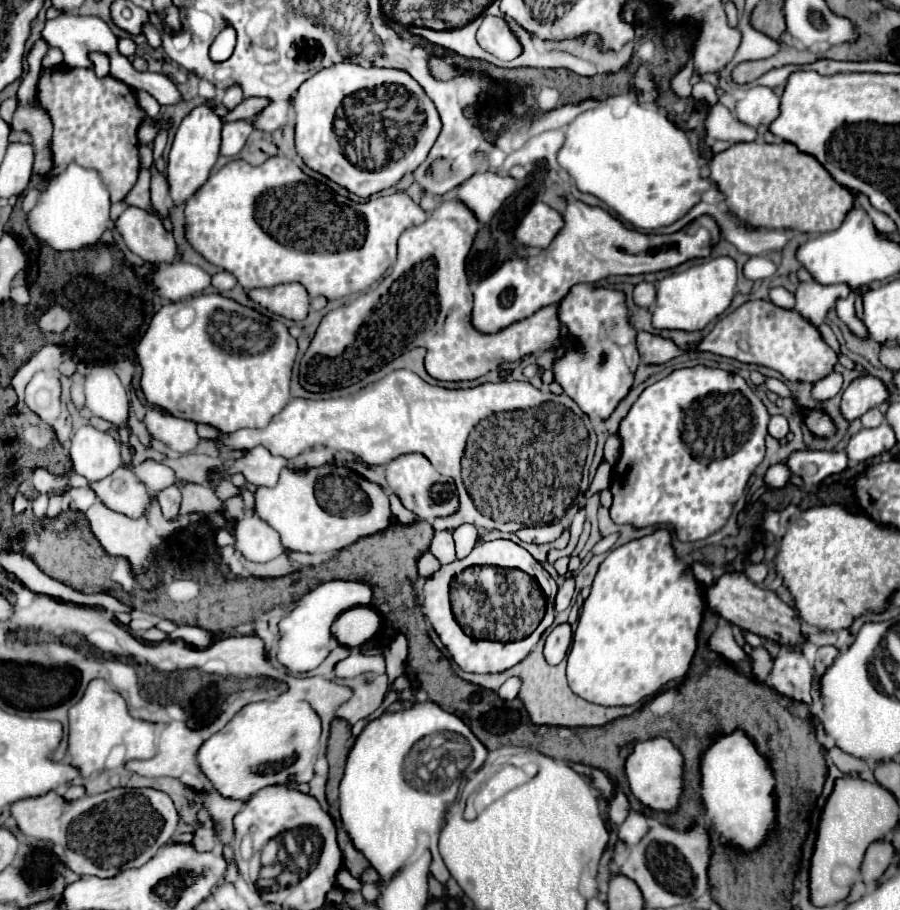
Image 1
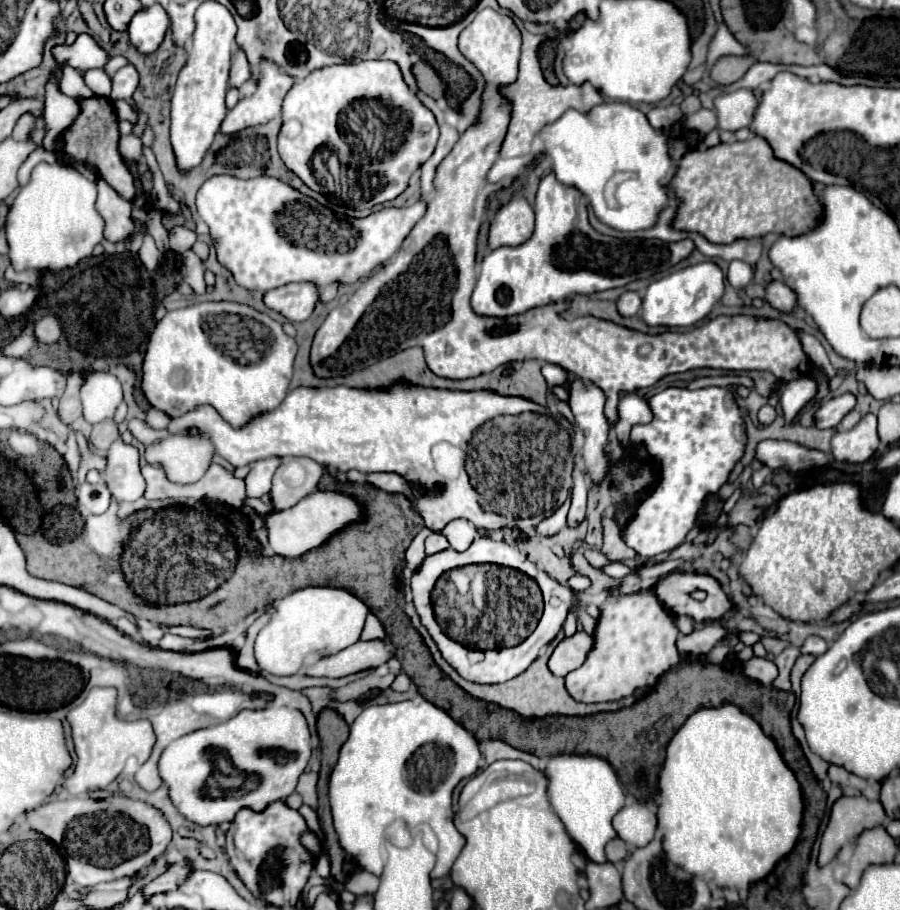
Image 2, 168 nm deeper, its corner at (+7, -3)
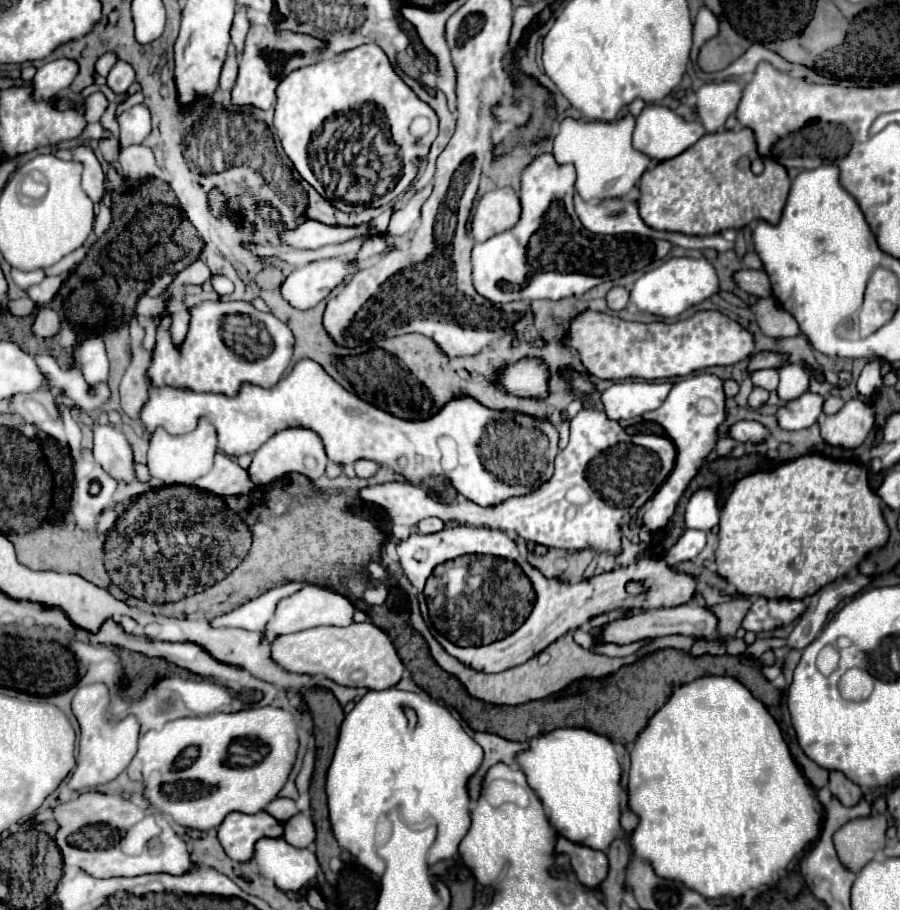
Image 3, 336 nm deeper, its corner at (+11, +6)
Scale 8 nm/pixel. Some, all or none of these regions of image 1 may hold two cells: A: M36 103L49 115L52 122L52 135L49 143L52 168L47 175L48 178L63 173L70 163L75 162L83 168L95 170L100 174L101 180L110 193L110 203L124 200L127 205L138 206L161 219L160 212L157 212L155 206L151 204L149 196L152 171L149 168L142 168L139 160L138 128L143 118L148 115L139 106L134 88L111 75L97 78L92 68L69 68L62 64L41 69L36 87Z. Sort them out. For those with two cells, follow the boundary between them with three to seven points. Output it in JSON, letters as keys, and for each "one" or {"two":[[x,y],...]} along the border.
{"A":{"two":[[141,167],[137,174],[136,182],[124,199]]}}

